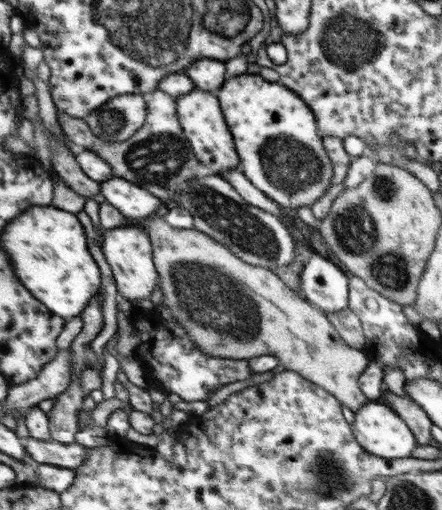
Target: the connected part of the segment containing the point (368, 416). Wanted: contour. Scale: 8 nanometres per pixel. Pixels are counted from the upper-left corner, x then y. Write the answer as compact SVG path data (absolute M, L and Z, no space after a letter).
M370 401L354 414L354 432L369 453L392 460L408 458L415 449L414 432L387 405Z

